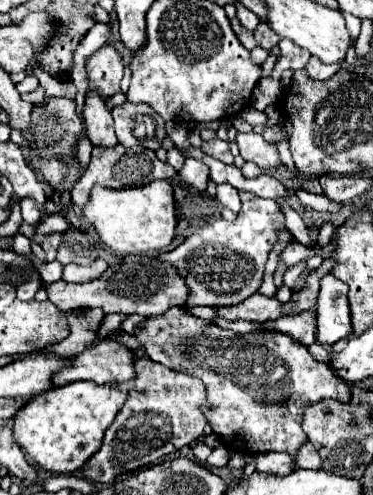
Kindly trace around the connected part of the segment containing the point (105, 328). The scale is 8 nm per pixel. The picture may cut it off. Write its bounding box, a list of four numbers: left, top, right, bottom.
[100,313,124,339]

